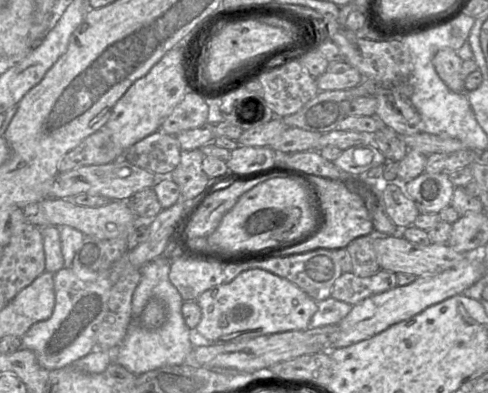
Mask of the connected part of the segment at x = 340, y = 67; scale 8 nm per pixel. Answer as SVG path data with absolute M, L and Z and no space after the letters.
M346 61L329 62L326 71L316 78L319 91L344 90L363 81L361 73Z

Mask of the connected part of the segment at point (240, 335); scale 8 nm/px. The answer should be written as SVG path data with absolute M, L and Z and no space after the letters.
M262 269L244 271L230 283L223 283L203 292L196 302L201 308L202 316L195 329L211 344L307 330L318 309L318 303L298 286Z

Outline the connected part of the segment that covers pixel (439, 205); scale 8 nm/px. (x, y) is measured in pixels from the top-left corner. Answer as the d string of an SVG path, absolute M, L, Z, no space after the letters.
M423 172L411 181L403 183L402 186L420 214L439 213L450 206L455 190L446 172Z

